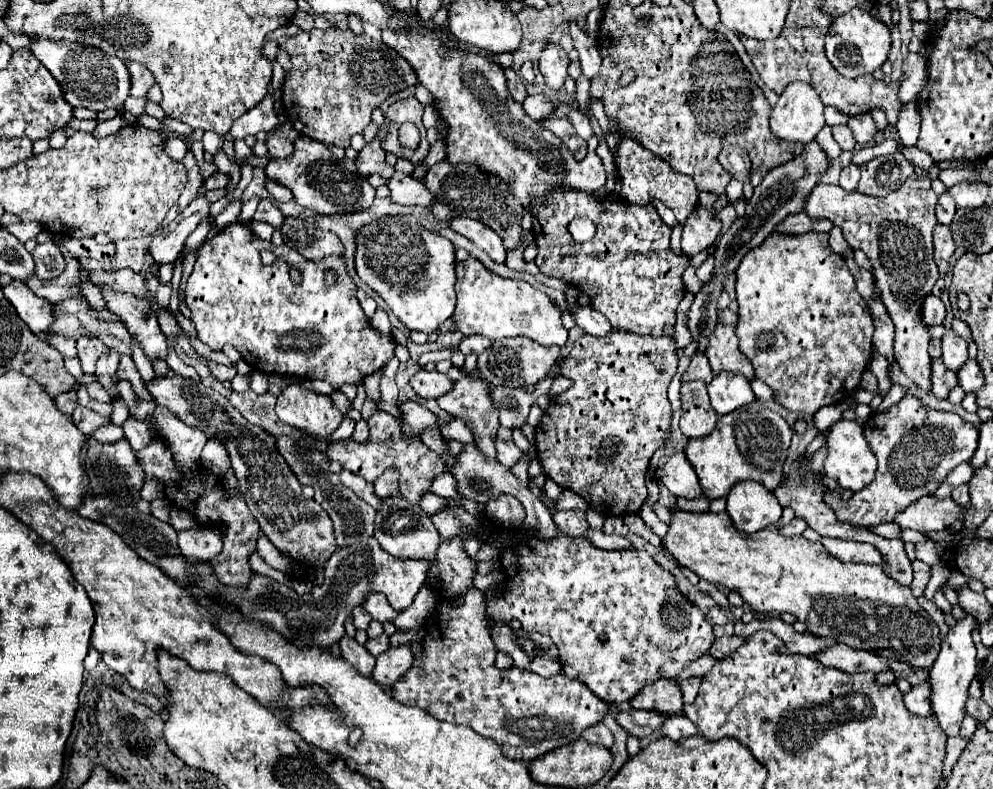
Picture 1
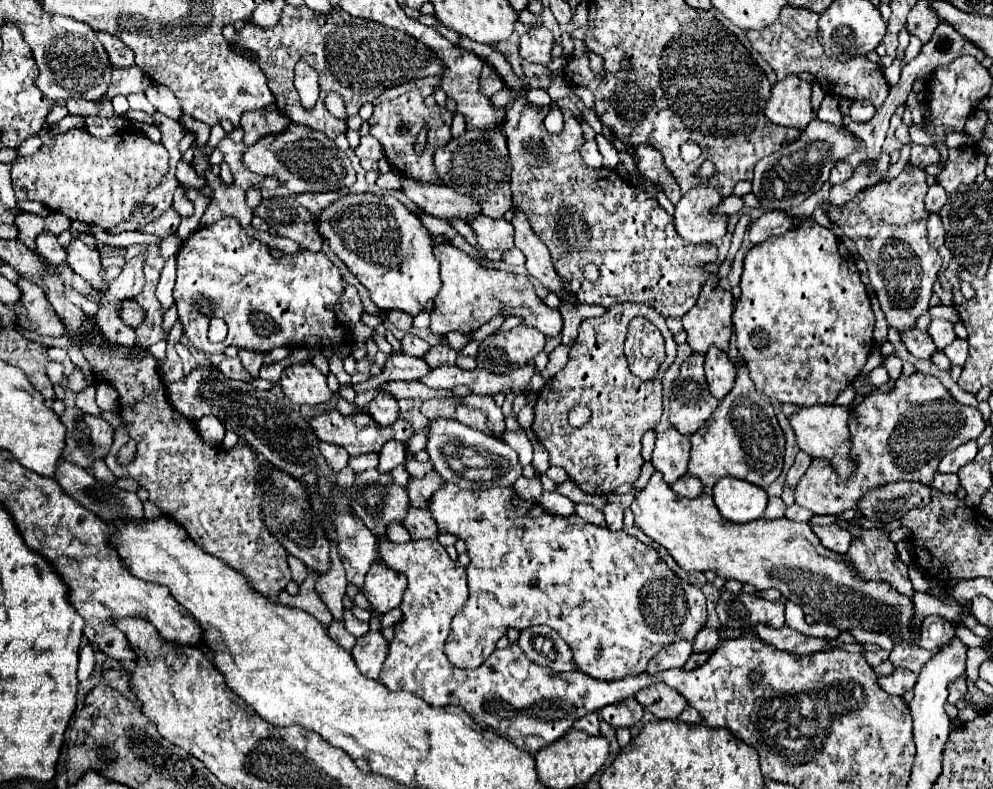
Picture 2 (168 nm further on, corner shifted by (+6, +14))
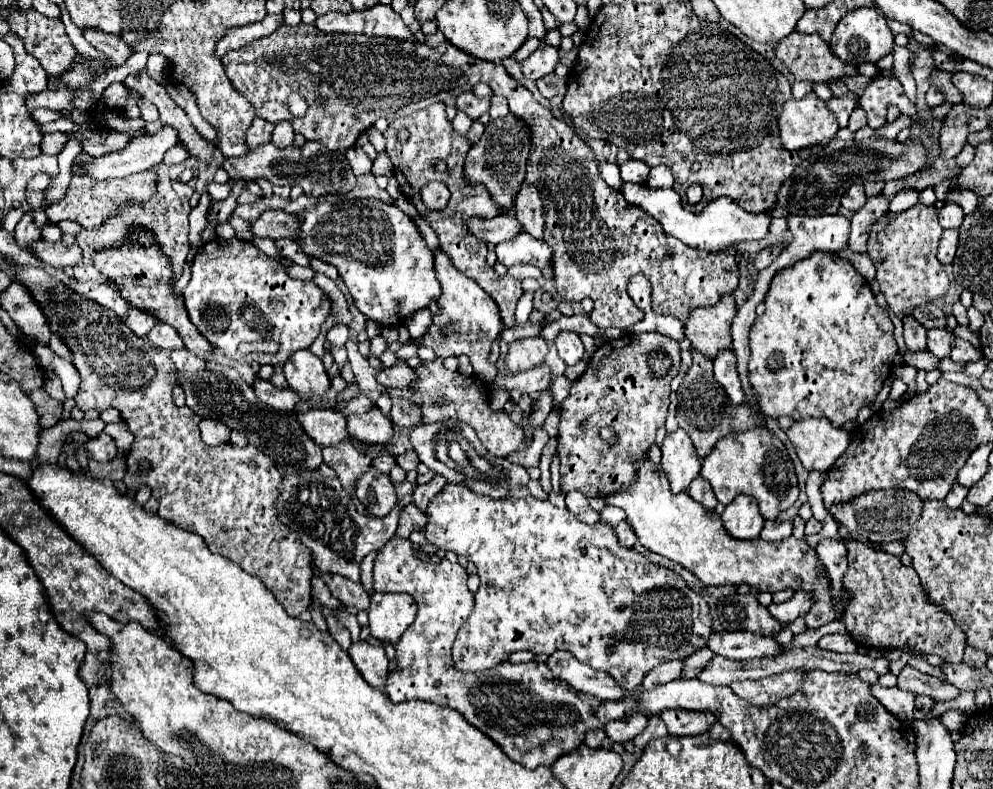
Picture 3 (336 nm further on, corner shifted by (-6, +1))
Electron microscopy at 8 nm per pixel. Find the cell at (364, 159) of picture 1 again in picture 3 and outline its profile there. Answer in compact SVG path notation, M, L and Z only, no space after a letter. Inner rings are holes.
M374 127L368 131L369 141L374 146L378 153L385 151L386 141L382 133L377 131Z

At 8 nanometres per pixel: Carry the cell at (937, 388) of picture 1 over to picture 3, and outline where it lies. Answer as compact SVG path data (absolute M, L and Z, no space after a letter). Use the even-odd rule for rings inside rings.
M912 316L904 318L904 342L908 350L926 350L926 328Z

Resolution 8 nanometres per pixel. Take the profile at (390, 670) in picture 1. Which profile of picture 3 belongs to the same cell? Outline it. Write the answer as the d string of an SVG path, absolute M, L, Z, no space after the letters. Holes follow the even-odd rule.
M356 642L348 650L356 670L372 688L384 688L388 676L388 658L382 646L370 646L368 642Z

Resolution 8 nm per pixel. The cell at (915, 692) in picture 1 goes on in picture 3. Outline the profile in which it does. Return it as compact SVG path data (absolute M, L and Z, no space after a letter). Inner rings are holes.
M872 684L870 692L898 720L902 720L902 722L912 722L914 720L912 712L914 712L914 696L916 694L904 692L900 688L882 688L880 684Z

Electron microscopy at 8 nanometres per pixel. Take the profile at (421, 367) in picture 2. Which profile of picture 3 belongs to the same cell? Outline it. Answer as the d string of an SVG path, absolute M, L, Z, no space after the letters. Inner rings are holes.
M398 360L394 366L376 372L376 382L386 388L408 388L412 380L414 380L414 370L408 368L404 360Z

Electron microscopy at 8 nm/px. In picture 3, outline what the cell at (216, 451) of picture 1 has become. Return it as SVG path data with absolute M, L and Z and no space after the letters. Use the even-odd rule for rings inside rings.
M204 418L200 422L200 432L202 432L202 440L210 446L220 446L230 440L230 428L218 420Z

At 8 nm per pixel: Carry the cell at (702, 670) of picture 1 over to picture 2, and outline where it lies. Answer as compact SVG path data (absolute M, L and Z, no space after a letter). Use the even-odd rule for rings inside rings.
M678 641L674 645L670 645L668 649L662 649L662 653L658 653L658 657L654 657L654 661L650 661L650 675L662 673L666 669L674 669L674 667L684 667L684 663L688 661L688 657L692 655L692 643L690 641Z

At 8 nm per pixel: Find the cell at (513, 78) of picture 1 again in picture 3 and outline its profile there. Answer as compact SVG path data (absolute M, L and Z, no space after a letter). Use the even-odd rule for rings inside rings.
M462 92L456 98L456 108L464 114L468 114L472 120L478 120L480 116L488 114L490 108L490 98L478 98L472 92Z

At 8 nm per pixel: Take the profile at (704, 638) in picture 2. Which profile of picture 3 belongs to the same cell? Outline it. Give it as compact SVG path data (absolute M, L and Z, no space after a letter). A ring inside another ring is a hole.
M702 648L698 650L696 654L692 654L690 658L684 660L684 672L682 672L682 678L696 678L698 672L712 660L712 654L710 654L710 648Z

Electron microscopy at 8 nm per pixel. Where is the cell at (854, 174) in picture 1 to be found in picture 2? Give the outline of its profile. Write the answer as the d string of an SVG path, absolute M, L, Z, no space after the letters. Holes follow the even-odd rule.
M838 161L838 163L834 165L832 173L830 173L830 183L832 183L832 185L834 185L834 183L842 183L842 181L850 179L850 175L852 175L852 167L850 167L850 163L846 163L846 161Z

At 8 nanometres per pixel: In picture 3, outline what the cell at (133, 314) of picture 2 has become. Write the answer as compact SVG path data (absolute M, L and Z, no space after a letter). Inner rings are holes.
M156 322L154 328L150 330L150 342L158 348L166 348L166 350L176 350L176 348L184 348L184 342L180 338L180 334L172 328L166 326L162 322Z

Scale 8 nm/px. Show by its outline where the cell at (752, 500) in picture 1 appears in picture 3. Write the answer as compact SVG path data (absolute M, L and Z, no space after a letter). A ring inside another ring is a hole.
M744 494L724 508L722 522L726 532L736 540L754 540L764 526L762 516L758 514L758 504L754 498L746 498Z

